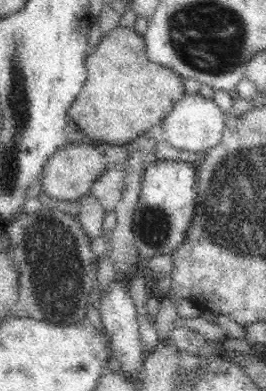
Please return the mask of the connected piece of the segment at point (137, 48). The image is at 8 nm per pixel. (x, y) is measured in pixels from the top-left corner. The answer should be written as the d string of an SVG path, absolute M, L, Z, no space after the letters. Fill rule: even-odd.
M128 26L128 28L118 28L110 37L104 39L96 52L92 52L91 56L86 60L86 69L87 78L85 84L79 96L73 101L68 113L70 113L70 117L74 119L74 123L80 126L80 129L82 129L90 139L94 139L94 141L106 141L106 143L110 143L111 145L125 145L133 141L136 137L146 133L150 128L154 128L154 126L158 126L158 124L160 125L162 120L171 112L171 109L174 108L183 97L188 95L186 88L184 88L186 81L183 80L183 77L178 75L178 72L175 72L172 68L151 62L145 54L145 41L143 36L139 34L139 32L136 32L135 28L130 28L130 26Z

